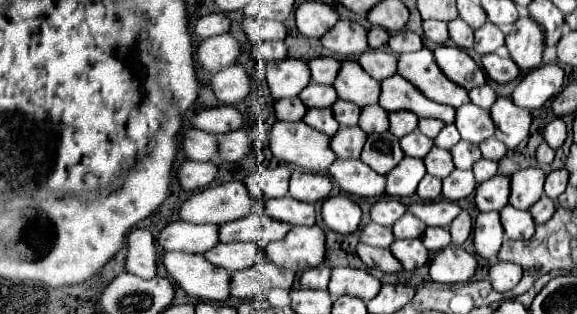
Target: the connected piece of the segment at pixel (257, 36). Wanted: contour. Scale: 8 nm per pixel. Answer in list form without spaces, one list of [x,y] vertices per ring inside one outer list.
[[[245,17],[241,21],[243,31],[247,31],[249,39],[259,45],[263,41],[283,41],[287,35],[287,29],[279,21],[267,21],[267,19],[257,19],[257,17]]]

